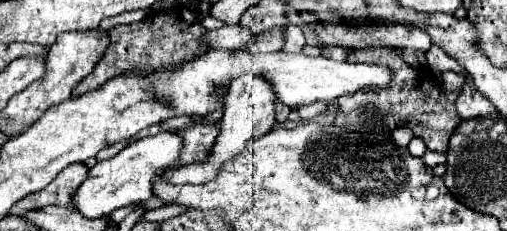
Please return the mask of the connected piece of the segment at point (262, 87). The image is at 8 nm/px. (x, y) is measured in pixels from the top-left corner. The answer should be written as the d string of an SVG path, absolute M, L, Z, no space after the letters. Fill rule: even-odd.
M242 75L238 79L234 79L234 83L230 85L230 95L226 95L226 107L224 107L224 115L222 119L216 123L218 125L218 137L214 141L214 145L210 147L210 153L206 155L204 161L196 161L190 165L182 165L182 167L174 167L168 169L162 179L166 179L166 183L208 183L212 181L224 163L236 159L238 155L242 155L248 147L248 143L256 137L266 135L272 127L274 127L274 95L270 95L270 87L266 87L266 83L262 83L262 79L258 79L256 75Z

